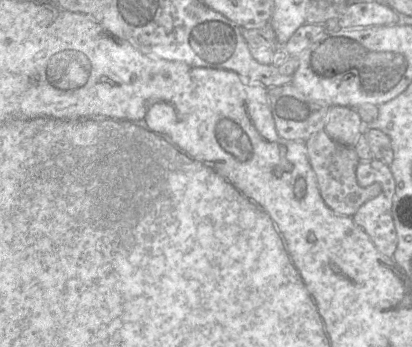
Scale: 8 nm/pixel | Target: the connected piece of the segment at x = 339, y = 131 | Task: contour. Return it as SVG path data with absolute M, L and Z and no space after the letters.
M331 106L324 130L334 141L345 146L354 146L365 130L365 124L354 108Z

